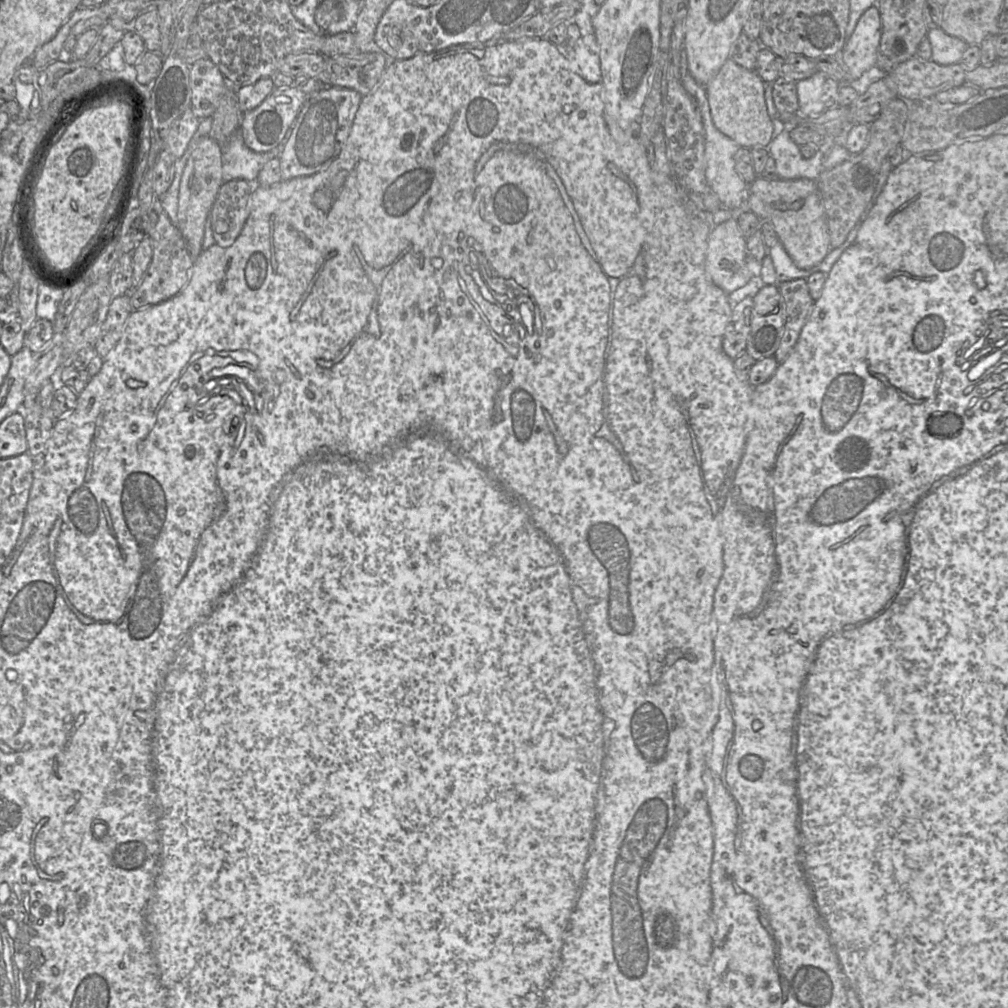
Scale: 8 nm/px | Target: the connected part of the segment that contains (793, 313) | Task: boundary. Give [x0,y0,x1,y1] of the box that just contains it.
[773,278,814,363]

